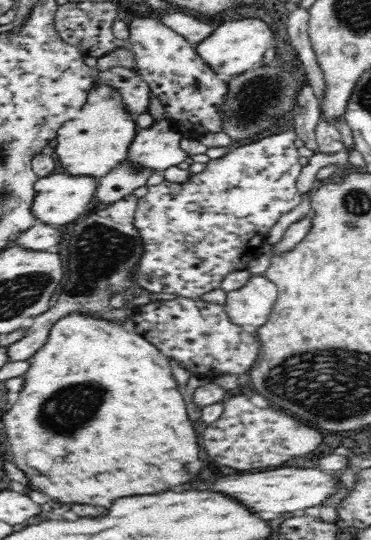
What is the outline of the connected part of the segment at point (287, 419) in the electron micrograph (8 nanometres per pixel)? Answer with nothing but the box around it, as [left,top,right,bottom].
[202,392,323,470]

